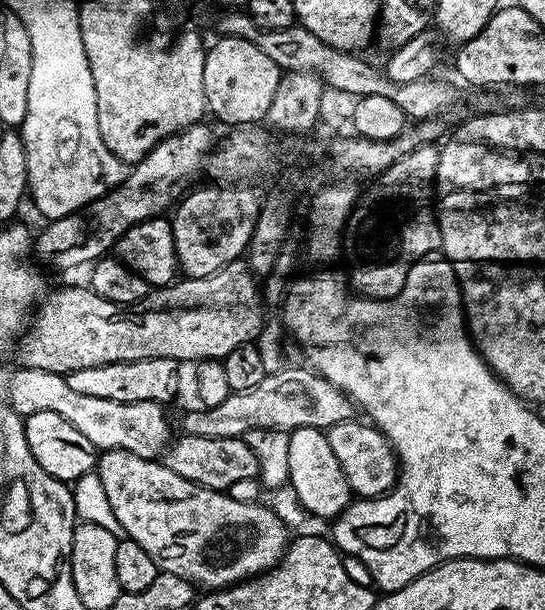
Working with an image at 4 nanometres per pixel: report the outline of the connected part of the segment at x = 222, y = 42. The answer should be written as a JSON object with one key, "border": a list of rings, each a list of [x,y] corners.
{"border":[[[239,36],[218,37],[215,45],[207,48],[205,58],[205,98],[207,112],[227,126],[255,126],[266,121],[269,106],[277,94],[281,70],[253,41]]]}

